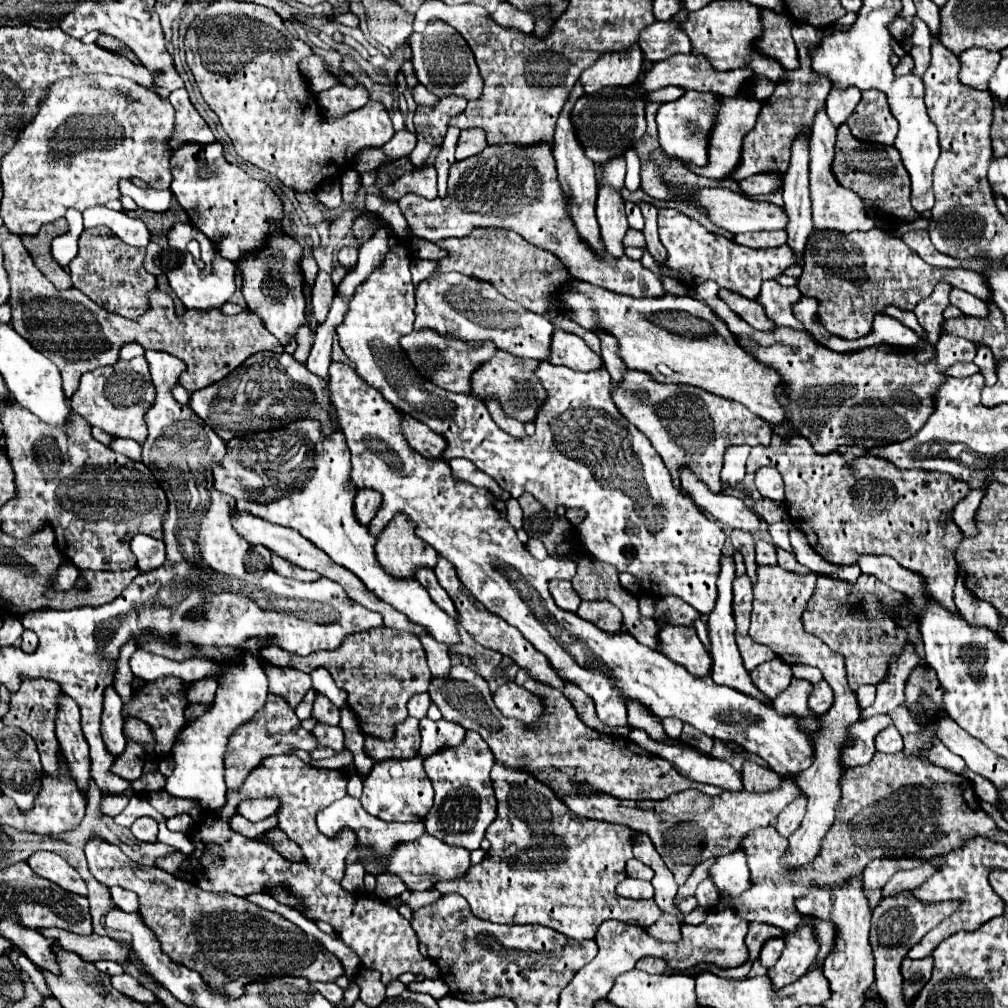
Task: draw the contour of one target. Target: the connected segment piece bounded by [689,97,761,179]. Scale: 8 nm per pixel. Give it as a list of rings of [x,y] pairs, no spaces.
[[[725,97],[723,107],[721,107],[719,117],[717,117],[717,123],[715,123],[713,133],[711,133],[709,165],[705,169],[697,169],[697,167],[689,165],[689,169],[695,175],[727,179],[729,173],[733,173],[733,169],[737,169],[737,161],[741,161],[741,141],[745,139],[745,133],[749,133],[749,129],[753,129],[753,125],[757,123],[759,111],[761,111],[761,103],[757,103],[757,101],[747,101],[741,97]]]

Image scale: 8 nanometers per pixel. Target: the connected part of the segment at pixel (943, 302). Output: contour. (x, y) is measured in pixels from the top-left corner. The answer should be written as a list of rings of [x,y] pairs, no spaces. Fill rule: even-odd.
[[[937,283],[933,293],[925,299],[919,301],[917,307],[913,309],[913,313],[917,315],[919,325],[925,331],[925,343],[937,343],[939,337],[943,335],[943,311],[949,305],[949,293],[951,293],[951,285],[949,283]]]

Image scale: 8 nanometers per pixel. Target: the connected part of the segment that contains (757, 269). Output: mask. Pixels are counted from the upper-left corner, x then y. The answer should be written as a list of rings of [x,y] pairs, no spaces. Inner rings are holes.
[[[659,209],[659,233],[661,243],[667,249],[665,267],[673,273],[681,273],[681,283],[687,289],[711,279],[723,289],[755,299],[761,289],[761,281],[777,279],[785,273],[785,269],[795,265],[795,253],[787,245],[773,249],[751,249],[745,245],[737,245],[723,235],[707,231],[701,223],[677,209]]]

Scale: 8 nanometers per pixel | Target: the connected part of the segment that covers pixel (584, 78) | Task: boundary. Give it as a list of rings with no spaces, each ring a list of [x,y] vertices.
[[[637,45],[625,53],[605,55],[595,61],[593,67],[585,69],[579,77],[587,95],[599,91],[605,85],[633,85],[641,73],[643,55]]]

